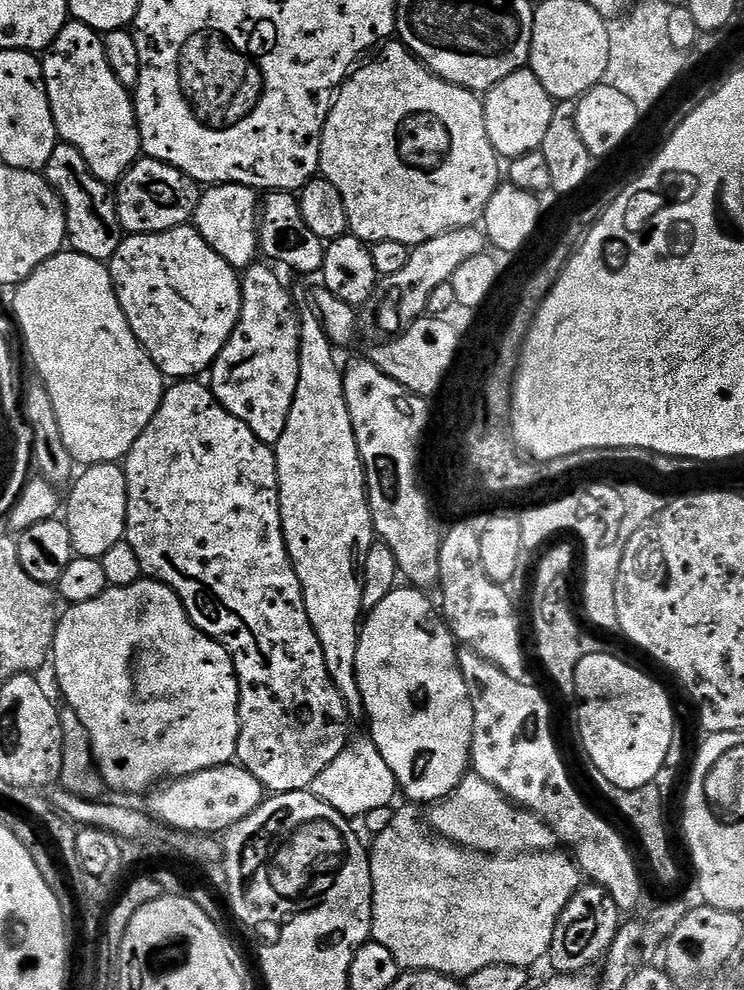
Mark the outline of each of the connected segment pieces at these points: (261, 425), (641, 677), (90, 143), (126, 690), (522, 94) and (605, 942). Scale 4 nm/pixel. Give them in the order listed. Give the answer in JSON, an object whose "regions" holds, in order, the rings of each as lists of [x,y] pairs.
{"regions":[[[[252,263],[240,276],[238,322],[211,366],[210,387],[227,412],[242,418],[261,442],[275,446],[298,387],[299,322],[291,291],[276,277],[277,269],[260,263]]],[[[603,650],[582,658],[573,675],[576,716],[580,719],[580,744],[589,762],[597,768],[595,771],[606,778],[606,782],[622,790],[638,790],[664,772],[664,763],[676,740],[676,712],[672,709],[672,700],[667,690],[654,677],[647,676],[642,669],[608,652]]],[[[69,19],[43,53],[42,63],[57,137],[86,158],[86,166],[90,166],[94,178],[103,184],[115,185],[141,155],[140,131],[136,125],[133,93],[114,78],[114,70],[110,70],[106,62],[101,33]]],[[[142,578],[138,582],[134,582],[130,586],[122,586],[114,588],[109,586],[102,594],[98,594],[98,598],[90,598],[90,602],[82,602],[81,604],[73,604],[67,609],[68,613],[61,615],[56,621],[56,633],[52,639],[52,651],[50,653],[51,667],[56,667],[56,684],[60,687],[60,692],[64,695],[63,703],[69,708],[73,708],[82,726],[86,728],[86,734],[92,743],[92,753],[96,759],[96,769],[100,771],[100,776],[104,780],[105,785],[109,789],[112,788],[116,792],[142,792],[147,793],[157,787],[161,782],[171,781],[173,778],[196,775],[200,771],[206,771],[207,768],[222,767],[224,764],[231,764],[236,760],[236,743],[238,742],[238,734],[240,733],[240,683],[236,677],[236,671],[232,665],[230,654],[220,645],[217,640],[211,640],[205,632],[198,630],[192,625],[192,620],[188,617],[188,612],[184,608],[184,604],[180,601],[180,596],[174,590],[170,590],[165,584],[161,584],[158,580],[151,578]]],[[[522,67],[514,74],[502,78],[502,82],[488,89],[483,102],[486,134],[497,156],[509,161],[539,150],[542,138],[546,138],[546,129],[550,127],[550,118],[556,112],[556,104],[546,86],[538,82],[531,67]]],[[[585,883],[572,895],[554,926],[554,938],[546,957],[547,963],[552,963],[551,971],[556,974],[589,971],[591,964],[597,965],[608,955],[608,947],[614,942],[621,923],[620,907],[608,891],[598,884]]]]}

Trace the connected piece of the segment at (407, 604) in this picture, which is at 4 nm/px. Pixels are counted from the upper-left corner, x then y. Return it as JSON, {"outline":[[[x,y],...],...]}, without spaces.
{"outline":[[[397,586],[393,588],[378,606],[367,613],[360,629],[360,641],[358,642],[358,658],[356,659],[356,677],[358,678],[358,690],[362,694],[364,703],[364,716],[368,720],[367,731],[370,733],[374,746],[382,758],[386,758],[386,766],[390,766],[390,777],[409,796],[409,801],[419,802],[427,806],[433,802],[439,802],[445,796],[449,796],[462,782],[462,778],[469,775],[470,761],[472,758],[472,731],[474,730],[474,710],[470,702],[470,694],[466,690],[466,682],[462,678],[460,669],[460,657],[458,655],[458,641],[453,636],[448,625],[444,623],[441,613],[427,600],[421,589],[411,586]]]}

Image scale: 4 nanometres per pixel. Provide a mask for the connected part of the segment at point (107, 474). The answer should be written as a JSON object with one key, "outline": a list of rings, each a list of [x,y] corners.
{"outline":[[[119,463],[89,464],[81,472],[84,473],[71,481],[72,493],[66,496],[70,542],[74,542],[76,556],[85,556],[88,552],[97,552],[101,556],[110,550],[110,546],[125,539],[128,530],[126,474]]]}

